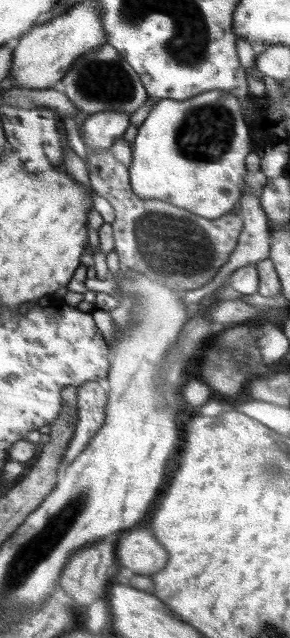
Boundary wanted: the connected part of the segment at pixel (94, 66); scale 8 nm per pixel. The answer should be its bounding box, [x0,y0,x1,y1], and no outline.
[58,43,149,126]

